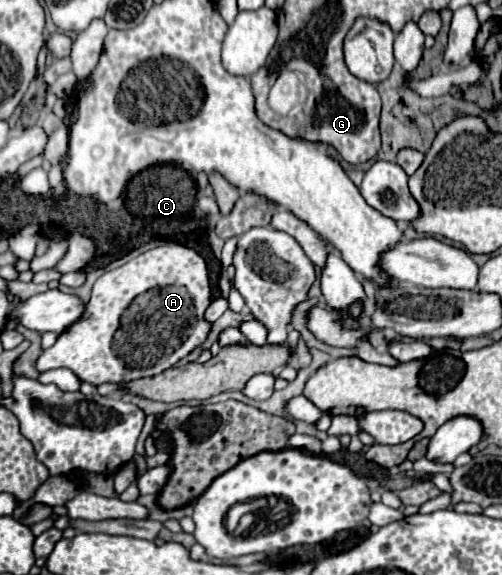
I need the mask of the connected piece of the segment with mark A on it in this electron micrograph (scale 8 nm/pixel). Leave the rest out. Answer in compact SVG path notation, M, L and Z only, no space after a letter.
M155 240L154 245L149 250L133 257L122 266L112 269L112 263L110 264L111 269L106 274L102 274L92 288L92 298L86 306L84 318L80 322L76 322L74 326L70 326L64 334L60 334L60 338L56 340L56 344L52 348L48 348L40 354L40 358L36 362L38 372L48 372L54 368L70 368L82 382L90 382L94 386L104 384L104 382L128 382L128 380L138 380L138 378L146 378L146 376L156 376L160 372L176 366L184 356L188 356L198 344L202 344L206 340L210 324L206 324L206 320L204 320L204 310L210 305L210 281L208 272L206 272L206 262L196 250L178 242L172 242L172 240Z

